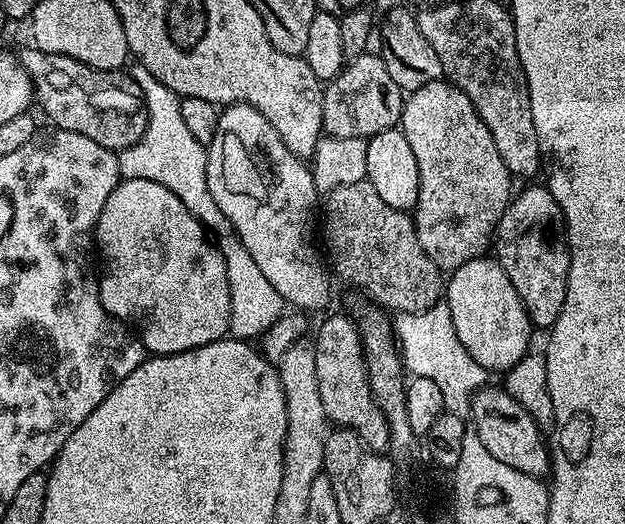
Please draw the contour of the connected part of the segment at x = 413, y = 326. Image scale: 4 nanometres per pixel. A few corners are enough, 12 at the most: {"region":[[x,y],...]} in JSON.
{"region":[[446,302],[394,319],[404,369],[433,378],[446,411],[470,417],[488,383]]}

